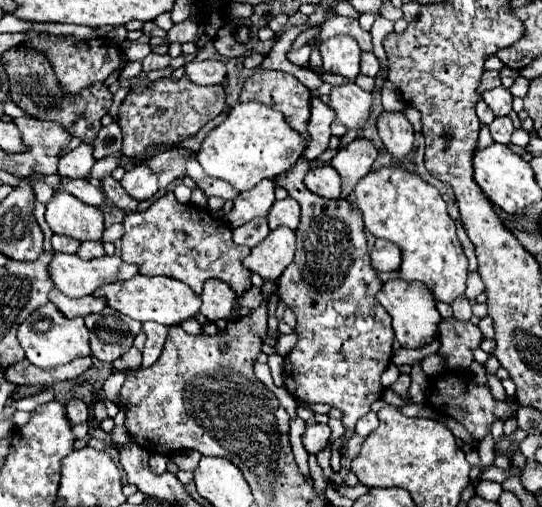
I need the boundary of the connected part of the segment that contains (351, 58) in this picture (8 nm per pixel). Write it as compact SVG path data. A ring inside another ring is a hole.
M335 36L319 44L325 72L355 80L359 74L359 44L351 36Z

